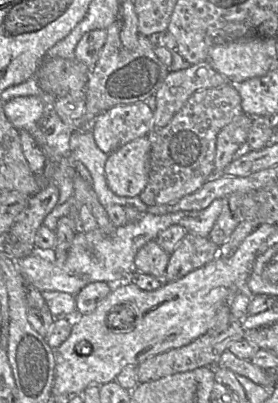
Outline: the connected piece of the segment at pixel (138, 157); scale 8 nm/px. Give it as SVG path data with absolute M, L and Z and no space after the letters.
M147 136L139 137L108 155L105 163L105 177L109 189L121 197L138 196L148 180L150 142Z

